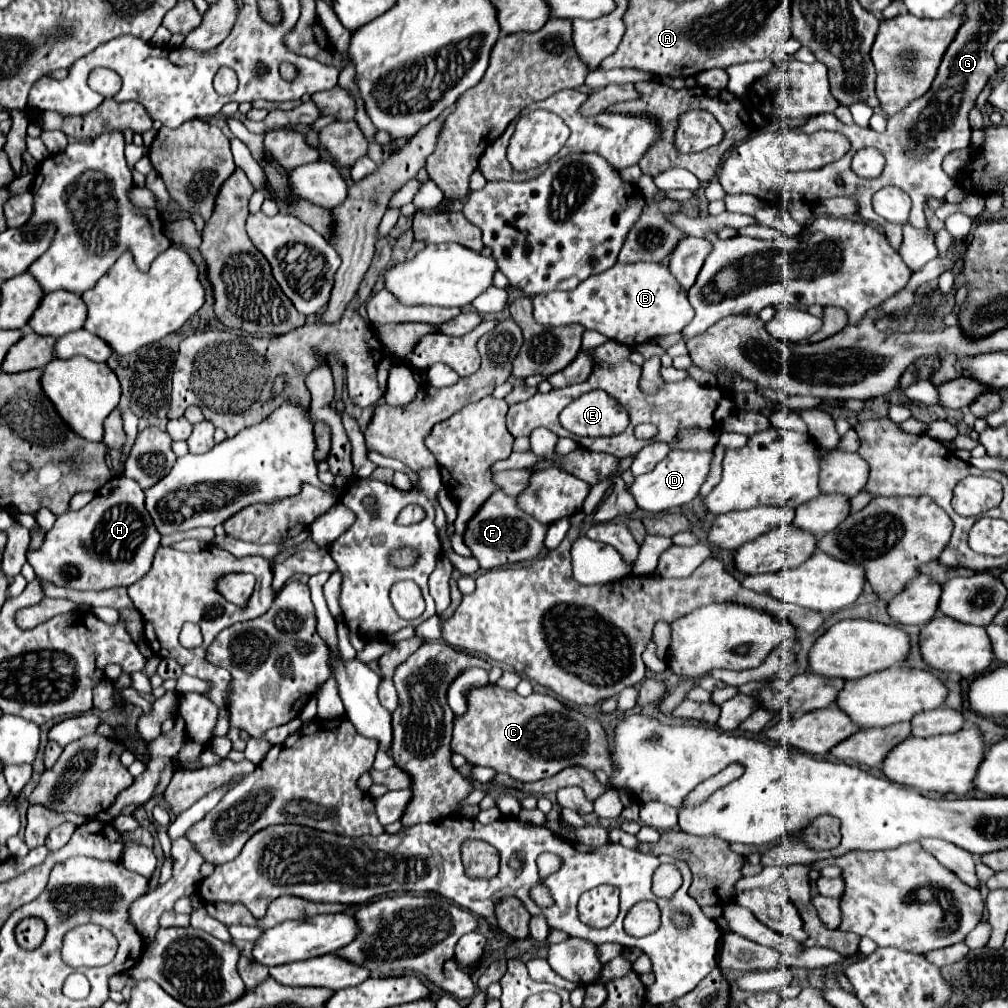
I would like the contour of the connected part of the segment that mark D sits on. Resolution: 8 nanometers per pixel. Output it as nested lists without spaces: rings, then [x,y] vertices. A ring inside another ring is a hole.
[[[671,449],[669,455],[651,473],[635,477],[635,483],[631,485],[631,495],[635,497],[637,507],[641,507],[643,511],[649,511],[651,515],[657,515],[661,511],[687,505],[699,495],[699,489],[709,475],[711,461],[713,461],[713,449],[711,451]]]

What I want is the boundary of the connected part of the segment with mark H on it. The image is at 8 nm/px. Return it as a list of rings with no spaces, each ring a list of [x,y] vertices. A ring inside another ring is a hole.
[[[119,475],[107,481],[107,485],[97,491],[97,497],[83,509],[57,517],[53,529],[47,531],[43,545],[27,553],[27,561],[35,569],[37,577],[59,587],[103,591],[129,587],[139,581],[139,577],[151,569],[155,549],[161,547],[159,541],[161,535],[145,509],[143,489],[137,481]]]

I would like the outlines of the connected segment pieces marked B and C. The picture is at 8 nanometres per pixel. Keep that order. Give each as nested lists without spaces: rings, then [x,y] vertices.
[[[617,263],[605,273],[591,275],[573,291],[541,293],[532,302],[533,317],[541,325],[557,327],[579,323],[585,329],[599,331],[629,347],[679,333],[693,317],[687,293],[663,263]]]
[[[491,683],[491,685],[469,691],[467,703],[469,703],[467,713],[463,717],[455,719],[451,749],[455,753],[465,755],[471,765],[491,767],[497,773],[505,773],[517,781],[539,781],[545,777],[553,777],[555,773],[559,773],[571,765],[583,765],[591,771],[601,769],[607,775],[613,769],[607,733],[603,731],[601,723],[583,715],[581,711],[577,711],[573,707],[567,707],[565,703],[557,701],[551,695],[531,693],[529,697],[521,697],[517,691],[507,691],[507,689]]]

